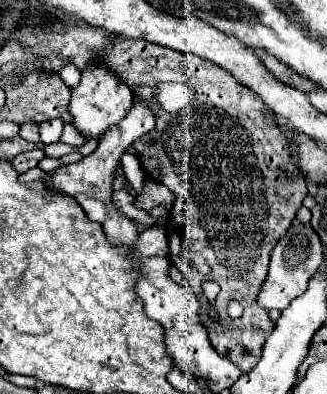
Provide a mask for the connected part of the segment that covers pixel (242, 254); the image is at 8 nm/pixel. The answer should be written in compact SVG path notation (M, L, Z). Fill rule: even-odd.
M26 18L26 22L22 22L22 26L18 26L18 38L16 38L16 40L18 40L18 42L22 44L22 48L26 48L30 54L34 54L34 56L38 56L38 58L50 60L52 72L60 72L60 68L62 68L66 62L72 62L74 66L78 66L78 70L86 70L92 62L102 64L106 70L114 72L124 84L128 84L130 90L132 90L138 98L142 98L142 100L146 102L146 106L150 106L150 110L154 112L154 116L156 116L156 126L154 126L154 130L150 130L148 134L144 134L142 138L138 138L132 146L134 146L136 152L138 152L138 158L140 158L140 164L142 164L144 172L146 172L152 180L156 180L156 182L164 184L166 188L170 188L170 192L172 192L174 198L176 198L176 200L174 200L176 206L174 206L172 214L166 218L166 232L168 232L168 240L170 240L170 244L172 244L172 254L170 254L168 258L170 258L170 262L172 262L174 266L178 266L178 268L190 278L190 280L188 280L188 282L190 282L190 288L192 288L200 298L204 298L202 292L198 292L202 280L194 278L196 274L194 274L194 270L190 270L190 268L192 268L192 254L202 254L202 256L206 258L206 262L208 262L210 268L212 268L212 272L206 276L206 280L212 280L212 282L216 282L216 284L220 286L220 294L218 294L216 300L214 300L214 308L218 310L220 320L218 320L218 322L212 322L212 320L208 318L208 302L200 308L200 320L202 320L202 324L206 326L208 338L210 338L212 346L218 350L218 354L226 356L226 358L232 360L238 368L242 368L244 372L248 372L248 370L258 362L258 358L260 358L260 354L262 354L262 346L264 346L266 338L270 336L270 330L274 330L274 322L270 320L268 312L262 310L262 306L258 306L258 302L256 302L258 290L262 288L262 282L266 280L266 266L268 266L268 262L270 262L270 252L272 252L274 244L282 238L282 234L286 234L288 226L290 226L292 220L296 218L296 210L302 206L302 200L304 200L304 196L308 194L308 188L306 188L304 178L300 176L298 168L296 168L296 166L292 164L292 160L290 160L290 148L288 148L286 134L282 132L282 126L276 122L274 112L272 112L270 108L266 108L264 102L262 102L256 94L252 94L252 90L248 90L246 86L242 86L234 76L226 74L226 70L218 70L218 66L214 66L214 62L206 62L206 60L202 60L202 58L198 58L198 56L194 56L194 54L180 54L180 52L170 50L170 48L154 46L152 42L122 38L122 36L118 36L118 34L110 34L110 32L106 32L106 30L102 30L102 28L92 28L92 26L86 26L86 24L72 24L72 22L66 24L66 22L60 20L60 22L58 22L58 30L54 28L54 24L56 24L56 22L42 22L40 18ZM154 82L188 82L188 84L192 84L192 88L194 88L194 98L190 100L190 104L188 104L184 110L180 110L180 112L176 112L176 114L168 114L168 112L164 112L164 110L158 106L158 102L154 100ZM230 298L236 298L236 300L244 306L244 314L242 314L242 318L238 318L238 320L232 320L232 318L226 314L226 306L228 306Z

